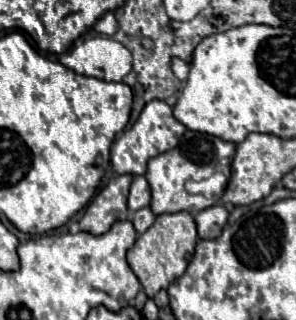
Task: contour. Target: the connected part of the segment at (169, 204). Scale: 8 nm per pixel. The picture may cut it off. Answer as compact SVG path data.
M187 130L179 138L179 144L173 150L163 152L163 154L149 160L145 178L149 180L151 194L153 194L153 200L151 200L153 214L159 216L159 214L173 214L173 212L185 210L185 204L189 198L189 192L185 190L185 182L187 180L203 180L203 178L211 176L213 172L227 174L229 164L233 160L233 154L235 154L235 144L223 142L221 138L215 138L215 136Z

